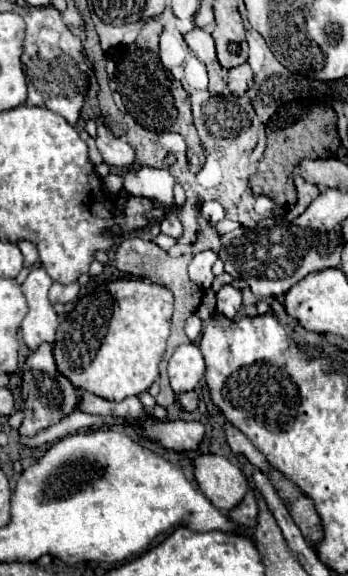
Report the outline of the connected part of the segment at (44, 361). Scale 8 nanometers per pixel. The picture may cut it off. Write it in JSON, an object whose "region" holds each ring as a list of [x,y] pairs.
{"region":[[[40,345],[38,351],[34,351],[24,365],[22,375],[22,395],[24,395],[24,421],[20,425],[20,435],[36,435],[38,431],[46,429],[52,423],[58,423],[66,415],[70,415],[78,405],[78,389],[72,387],[72,383],[66,377],[60,377],[56,373],[56,365],[52,361],[52,345]]]}

